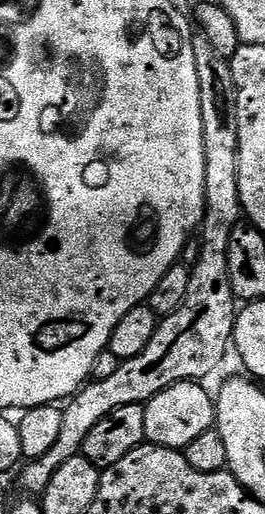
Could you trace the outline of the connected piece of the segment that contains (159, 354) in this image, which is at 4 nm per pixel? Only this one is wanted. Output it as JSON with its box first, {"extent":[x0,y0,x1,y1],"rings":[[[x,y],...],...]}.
{"extent":[22,35,241,495],"rings":[[[202,35],[196,36],[194,40],[192,40],[191,46],[193,47],[193,59],[197,63],[197,83],[201,87],[201,123],[203,124],[203,146],[205,147],[205,207],[203,208],[203,223],[201,226],[201,234],[203,233],[203,238],[201,238],[199,241],[199,258],[196,259],[195,265],[192,264],[190,266],[191,278],[189,279],[189,295],[185,295],[185,303],[181,303],[181,307],[177,307],[177,311],[173,311],[173,315],[169,315],[168,317],[164,317],[162,318],[162,320],[160,320],[159,326],[157,327],[157,331],[153,335],[153,339],[149,339],[149,347],[145,347],[145,351],[141,355],[137,355],[136,357],[134,357],[133,359],[129,359],[128,361],[120,361],[119,366],[117,367],[116,373],[113,374],[111,378],[101,379],[100,381],[92,380],[90,383],[84,385],[83,388],[80,389],[79,392],[76,393],[74,397],[70,398],[70,400],[66,402],[65,408],[63,409],[63,418],[61,419],[61,435],[58,436],[57,443],[53,443],[53,447],[50,448],[49,451],[45,451],[45,455],[41,455],[39,458],[37,458],[37,460],[24,464],[22,466],[22,469],[24,468],[23,469],[23,485],[25,488],[28,489],[28,491],[26,491],[28,494],[42,495],[42,493],[45,491],[45,487],[49,487],[49,479],[53,479],[53,474],[55,474],[55,472],[57,471],[57,467],[61,467],[61,463],[65,463],[66,461],[68,461],[68,459],[73,459],[74,457],[80,456],[80,454],[82,454],[83,444],[85,443],[85,435],[89,435],[89,431],[93,431],[93,427],[97,427],[97,423],[101,423],[101,419],[105,419],[105,415],[109,415],[109,411],[117,411],[117,407],[129,407],[130,405],[143,405],[146,402],[152,401],[154,397],[158,395],[158,393],[160,393],[161,391],[165,391],[167,388],[170,387],[170,385],[175,385],[176,383],[178,383],[178,381],[198,382],[200,379],[203,379],[199,377],[209,376],[210,373],[213,372],[214,369],[217,368],[218,365],[222,363],[223,356],[226,355],[227,349],[229,353],[229,346],[232,344],[232,341],[233,341],[233,309],[231,313],[231,301],[234,302],[236,300],[236,296],[235,296],[234,291],[232,291],[231,289],[231,284],[229,283],[229,271],[227,270],[227,247],[229,243],[229,235],[232,233],[233,230],[235,230],[235,226],[240,224],[240,221],[241,221],[241,210],[239,208],[239,192],[237,191],[237,127],[235,125],[235,118],[233,116],[233,79],[231,78],[231,67],[228,61],[228,58],[226,56],[223,56],[220,53],[213,51],[213,47],[211,46],[211,44],[207,42],[207,40],[204,39]]]}

